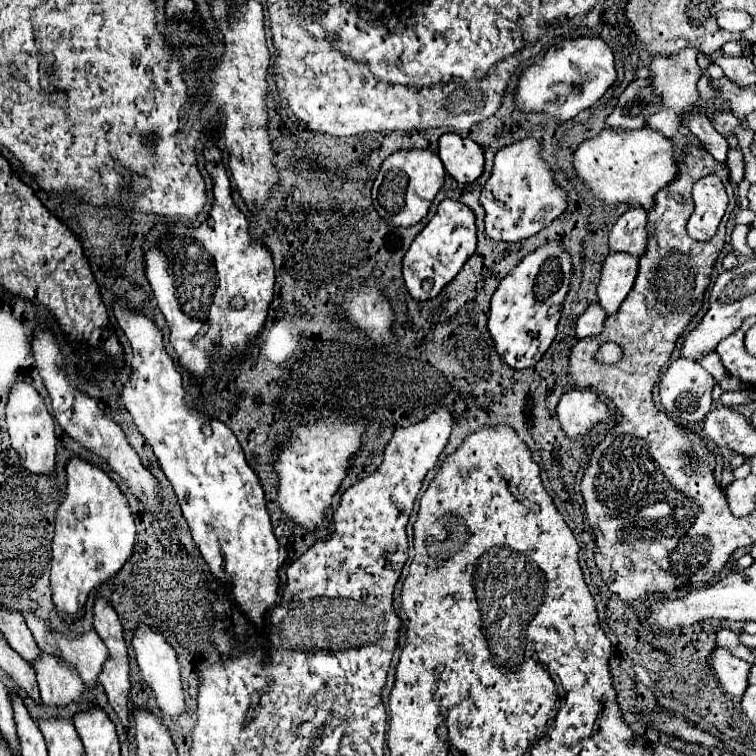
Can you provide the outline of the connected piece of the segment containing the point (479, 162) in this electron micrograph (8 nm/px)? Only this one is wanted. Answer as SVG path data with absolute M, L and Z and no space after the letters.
M446 133L440 137L438 157L444 163L446 173L456 183L474 183L484 169L482 147L468 137Z

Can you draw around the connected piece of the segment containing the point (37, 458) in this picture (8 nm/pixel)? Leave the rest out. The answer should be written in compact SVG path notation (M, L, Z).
M16 383L10 391L8 405L6 405L6 423L14 451L20 455L26 471L34 475L42 475L48 479L56 477L56 433L54 433L54 419L48 413L42 397L28 385Z

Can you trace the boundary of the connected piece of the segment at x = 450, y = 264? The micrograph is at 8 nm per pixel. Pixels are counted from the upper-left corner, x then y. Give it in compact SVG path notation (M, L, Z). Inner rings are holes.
M442 201L438 205L436 215L430 219L430 223L416 235L410 249L404 255L402 265L402 277L404 285L414 301L426 301L436 297L446 283L452 281L452 277L458 275L464 261L474 253L476 249L476 225L474 225L474 213L458 203L458 201Z

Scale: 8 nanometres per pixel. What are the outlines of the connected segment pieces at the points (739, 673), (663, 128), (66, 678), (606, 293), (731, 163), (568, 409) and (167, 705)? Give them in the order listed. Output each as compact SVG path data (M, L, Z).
M716 647L712 651L712 663L718 675L720 685L734 697L742 697L746 691L744 687L744 661L732 657L726 649Z
M656 113L652 117L648 117L646 127L664 133L664 137L672 139L674 133L680 129L680 121L676 121L676 113Z
M40 655L36 661L36 675L42 703L48 707L66 707L70 703L78 703L84 697L84 685L64 661L56 661L56 657Z
M610 253L602 265L596 297L598 305L606 311L608 317L616 315L622 301L630 293L638 273L638 259L628 257L628 253Z
M730 149L728 151L726 167L730 171L730 179L738 185L744 179L744 161L742 161L742 151L740 149Z
M572 389L570 393L564 393L556 405L556 419L564 435L572 441L582 439L592 427L606 421L610 415L610 407L588 389Z
M142 625L134 631L132 647L134 647L142 677L150 685L150 689L154 691L154 697L156 697L156 703L158 703L158 709L162 711L162 715L170 717L170 719L184 715L186 713L186 701L184 701L182 683L180 683L180 665L178 665L176 653L170 649L166 639L156 629Z

